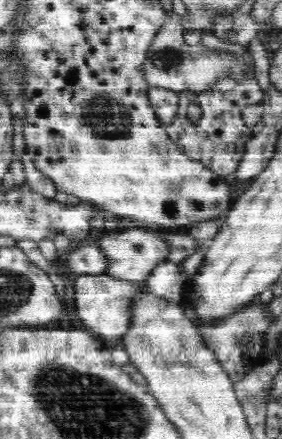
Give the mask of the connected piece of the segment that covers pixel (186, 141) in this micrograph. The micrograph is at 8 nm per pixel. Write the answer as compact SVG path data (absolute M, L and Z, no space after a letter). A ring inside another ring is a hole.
M231 78L222 79L211 91L194 96L189 92L179 93L179 115L177 119L167 127L167 133L171 135L171 139L175 139L175 143L179 143L183 147L183 151L187 151L187 155L191 155L191 159L199 161L205 165L205 168L217 173L217 176L226 177L229 173L235 171L243 151L245 151L245 143L251 139L251 129L245 127L243 119L241 119L241 109L247 105L256 105L263 99L264 92L257 84L257 80L247 78L243 82L231 81ZM197 103L201 107L201 117L197 121L189 119L189 105Z

